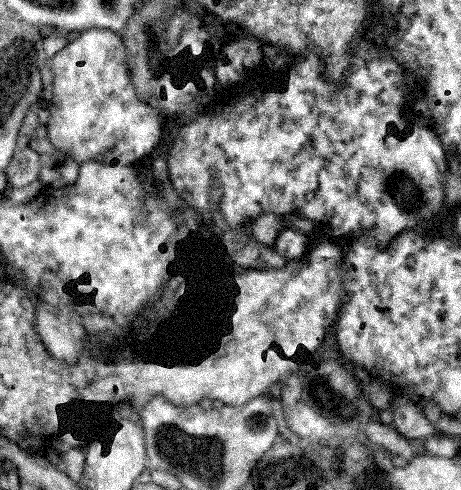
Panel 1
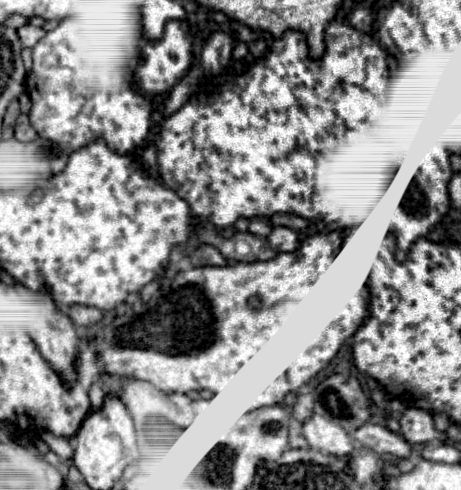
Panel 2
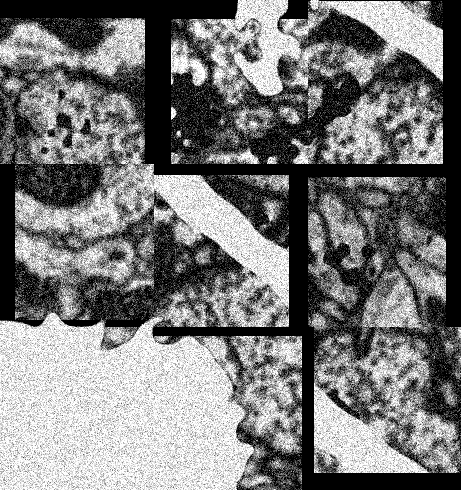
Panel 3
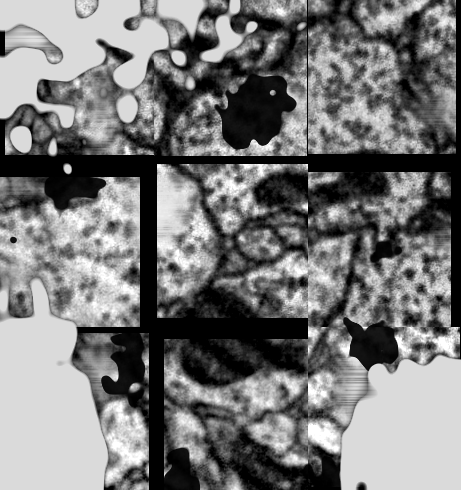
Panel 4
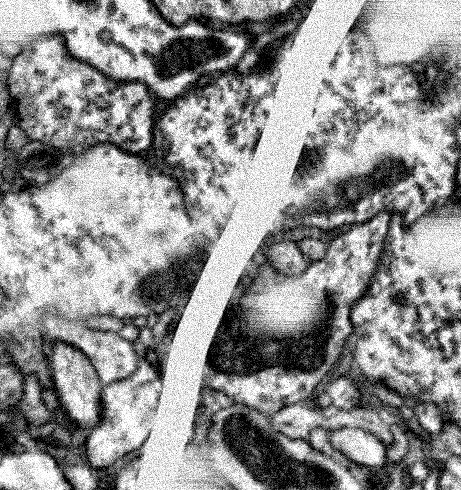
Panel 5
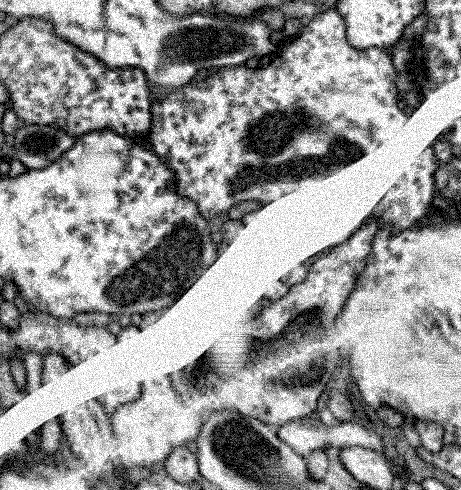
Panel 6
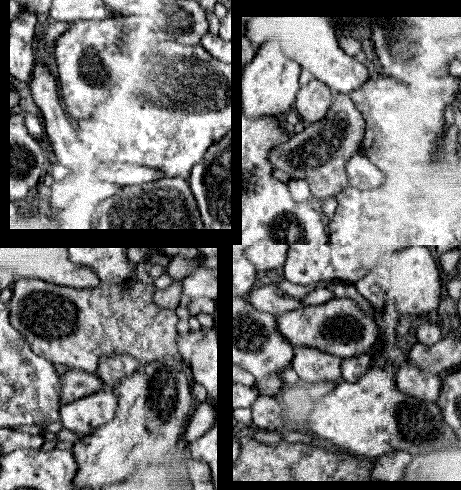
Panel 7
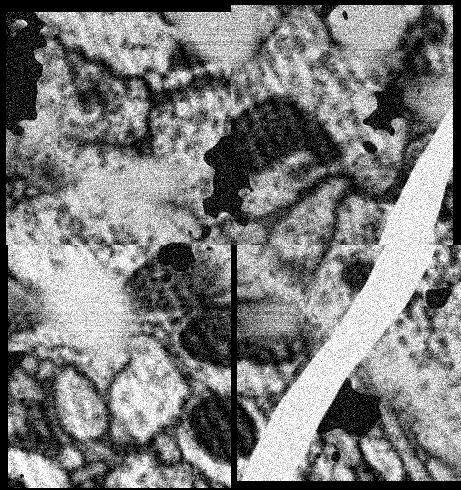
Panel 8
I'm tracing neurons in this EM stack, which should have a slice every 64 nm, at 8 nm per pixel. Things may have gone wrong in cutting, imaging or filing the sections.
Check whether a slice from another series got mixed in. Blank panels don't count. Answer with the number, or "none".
7

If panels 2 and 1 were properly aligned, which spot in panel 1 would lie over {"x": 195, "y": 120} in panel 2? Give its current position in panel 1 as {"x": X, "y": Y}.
{"x": 207, "y": 129}

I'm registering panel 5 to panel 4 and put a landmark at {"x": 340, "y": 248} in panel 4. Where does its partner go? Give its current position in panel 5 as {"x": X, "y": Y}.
{"x": 370, "y": 241}

